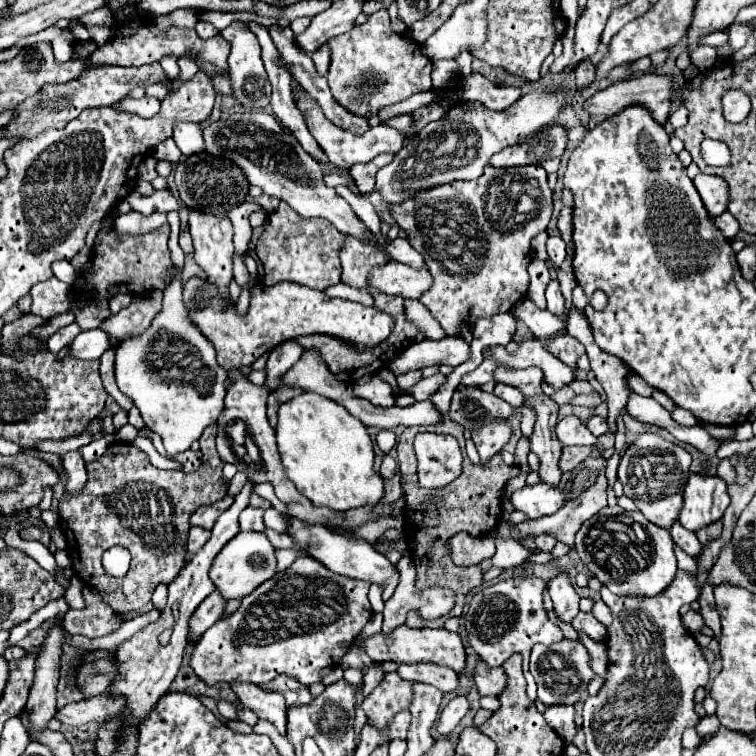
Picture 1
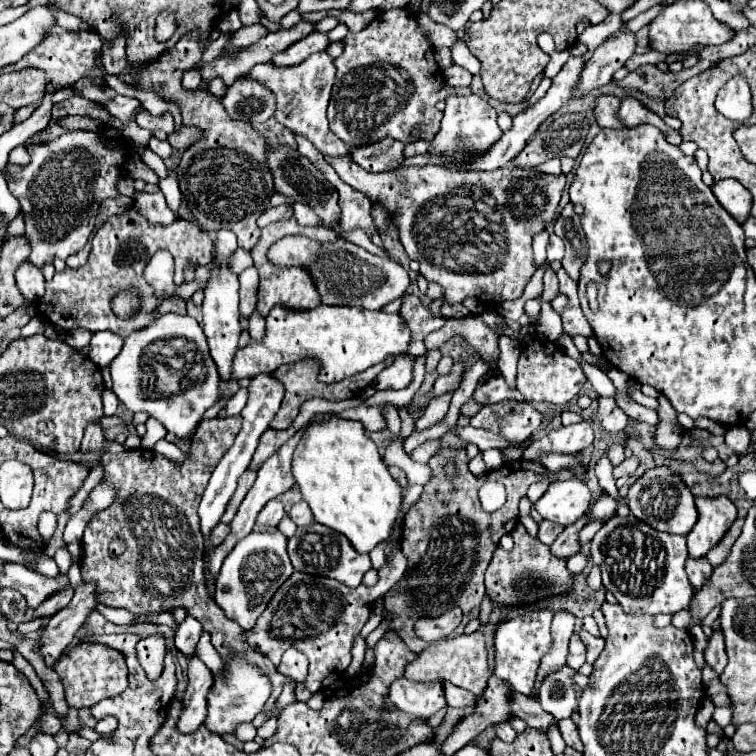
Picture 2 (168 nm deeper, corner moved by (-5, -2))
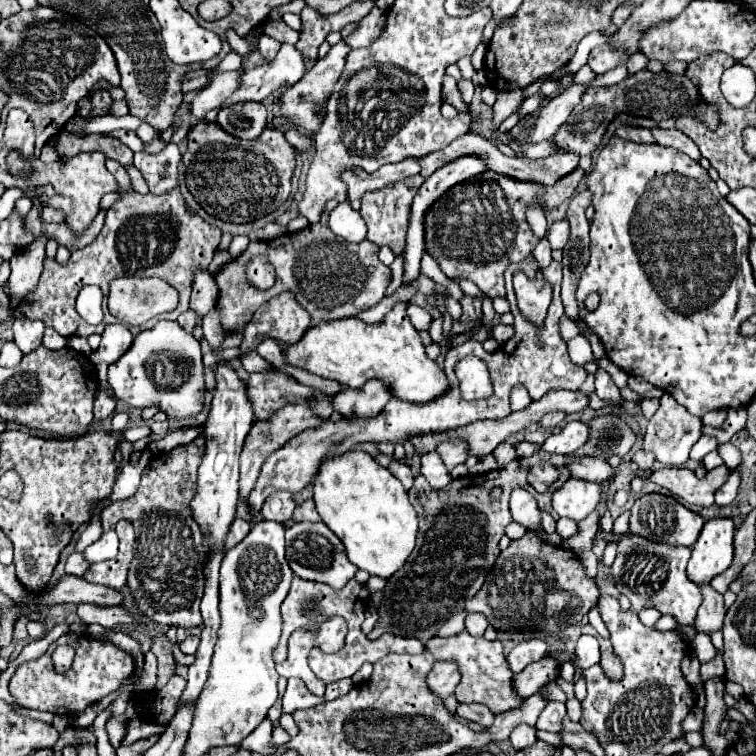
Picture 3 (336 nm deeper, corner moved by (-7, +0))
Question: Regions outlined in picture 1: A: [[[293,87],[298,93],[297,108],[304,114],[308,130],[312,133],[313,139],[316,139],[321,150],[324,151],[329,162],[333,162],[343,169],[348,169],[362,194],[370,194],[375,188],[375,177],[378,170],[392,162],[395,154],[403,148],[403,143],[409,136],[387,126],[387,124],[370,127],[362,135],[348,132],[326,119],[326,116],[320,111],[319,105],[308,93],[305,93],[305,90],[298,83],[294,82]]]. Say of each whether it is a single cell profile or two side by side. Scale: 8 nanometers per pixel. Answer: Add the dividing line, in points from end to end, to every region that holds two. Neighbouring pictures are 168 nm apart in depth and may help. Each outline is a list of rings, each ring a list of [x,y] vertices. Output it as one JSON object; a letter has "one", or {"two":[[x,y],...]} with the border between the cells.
{"A":{"two":[[394,155],[390,151],[382,151],[367,162],[354,163],[350,169]]}}

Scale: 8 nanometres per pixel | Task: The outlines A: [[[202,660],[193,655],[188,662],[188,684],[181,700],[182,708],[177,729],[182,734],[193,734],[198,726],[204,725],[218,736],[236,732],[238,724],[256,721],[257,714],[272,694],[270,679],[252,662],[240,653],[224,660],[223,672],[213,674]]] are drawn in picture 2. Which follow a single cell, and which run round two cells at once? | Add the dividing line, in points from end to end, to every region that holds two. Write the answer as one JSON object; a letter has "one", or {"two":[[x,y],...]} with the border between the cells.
{"A":{"two":[[214,674],[212,684],[205,697],[206,713],[202,721],[203,724]]}}

